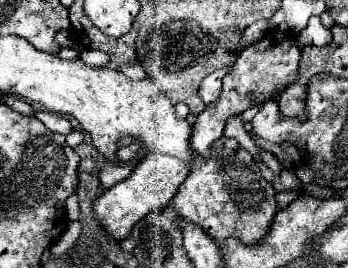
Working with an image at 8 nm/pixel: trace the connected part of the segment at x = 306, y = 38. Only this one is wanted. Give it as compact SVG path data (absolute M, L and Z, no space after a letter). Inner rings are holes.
M312 16L308 25L302 31L296 33L295 42L298 47L315 45L322 47L332 41L331 29L326 28L320 21L319 16Z

